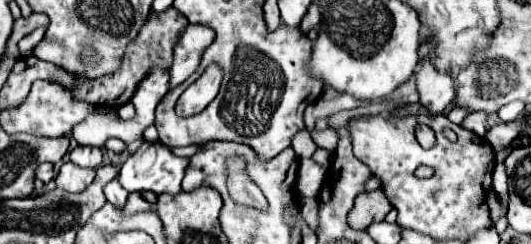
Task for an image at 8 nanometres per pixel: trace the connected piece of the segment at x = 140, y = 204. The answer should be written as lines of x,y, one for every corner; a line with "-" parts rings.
129,193
129,199
125,203
125,213
131,215
131,213
139,213
139,211
149,211
151,205
143,199
141,193

